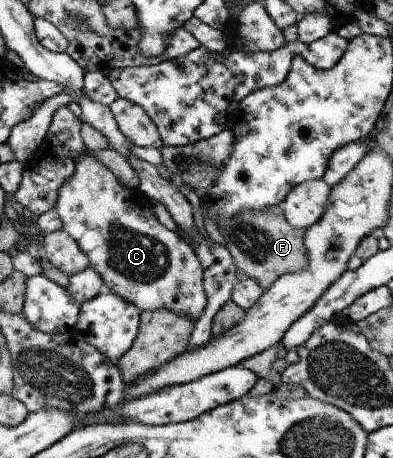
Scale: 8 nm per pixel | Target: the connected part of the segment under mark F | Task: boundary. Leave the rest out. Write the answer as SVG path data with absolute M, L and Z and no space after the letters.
M280 205L266 209L246 209L218 224L224 244L234 256L246 277L253 278L263 290L268 290L285 274L304 271L309 264L306 230L297 229L287 221Z

